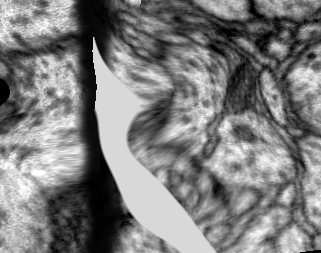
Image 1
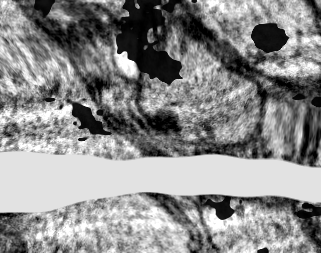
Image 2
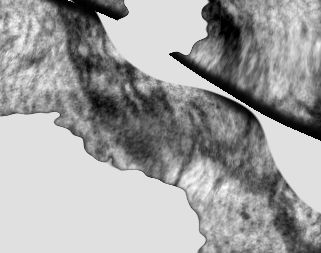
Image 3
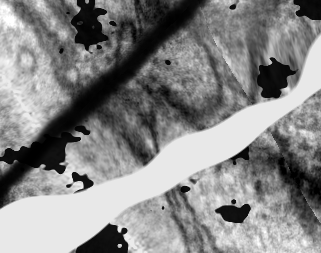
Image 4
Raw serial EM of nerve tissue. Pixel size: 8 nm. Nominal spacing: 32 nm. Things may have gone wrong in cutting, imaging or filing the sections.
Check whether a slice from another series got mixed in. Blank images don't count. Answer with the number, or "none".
1

